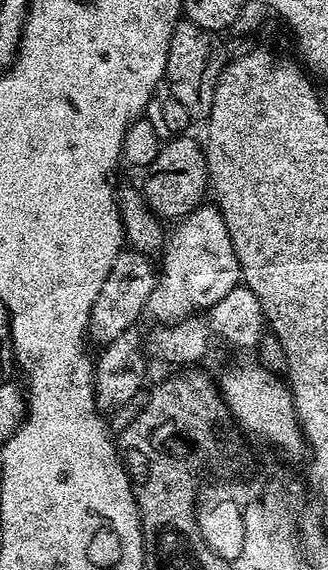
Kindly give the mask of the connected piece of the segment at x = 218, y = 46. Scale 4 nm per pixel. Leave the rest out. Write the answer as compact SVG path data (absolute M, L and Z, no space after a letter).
M185 19L179 20L168 47L168 63L166 64L165 84L170 84L169 96L180 99L184 107L192 115L209 114L212 99L216 99L216 83L227 63L228 54L222 46L223 38L219 34L208 31L196 23Z

